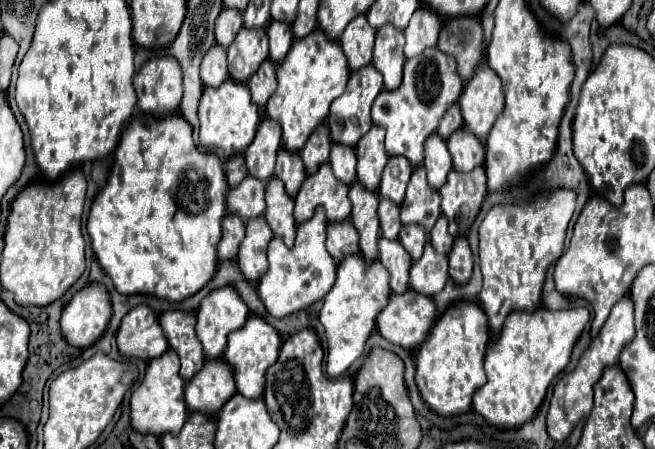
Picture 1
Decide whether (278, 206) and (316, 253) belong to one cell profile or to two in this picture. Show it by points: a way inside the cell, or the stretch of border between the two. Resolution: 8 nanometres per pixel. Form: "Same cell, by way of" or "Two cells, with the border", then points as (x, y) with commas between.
Two cells, with the border (273, 235), (282, 237), (286, 246), (292, 248), (295, 242), (297, 224)

